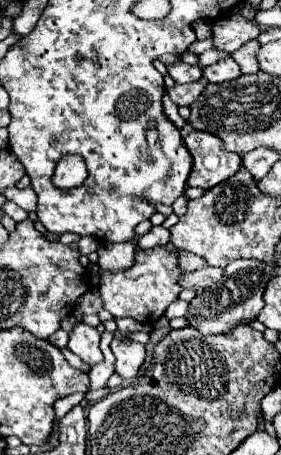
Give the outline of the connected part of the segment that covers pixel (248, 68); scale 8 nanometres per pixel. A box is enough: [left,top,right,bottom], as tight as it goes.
[232,40,260,74]

